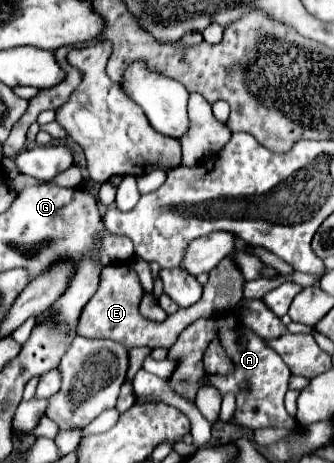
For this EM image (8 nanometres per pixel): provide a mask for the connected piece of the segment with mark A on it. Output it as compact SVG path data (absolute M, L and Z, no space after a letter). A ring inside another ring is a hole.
M232 311L218 317L196 319L168 349L168 359L176 361L176 369L168 379L168 385L176 395L194 403L196 393L206 385L218 389L222 397L232 393L236 397L236 413L232 417L236 427L256 431L266 427L288 429L298 425L284 409L290 369L262 337L246 329L244 323L240 325L240 319ZM244 383L248 383L248 387L240 387Z

